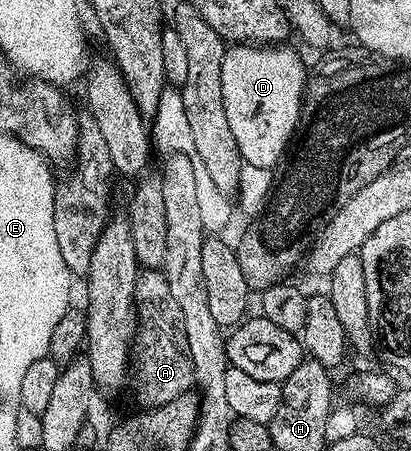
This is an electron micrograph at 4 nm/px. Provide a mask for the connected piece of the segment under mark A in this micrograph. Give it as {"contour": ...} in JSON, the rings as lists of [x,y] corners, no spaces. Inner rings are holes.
{"contour":[[[146,271],[139,276],[134,292],[134,310],[138,313],[138,332],[136,376],[132,385],[138,388],[140,406],[167,405],[172,403],[172,399],[180,399],[180,395],[191,392],[195,384],[192,359],[184,335],[184,319],[176,299],[172,299],[172,290],[168,288],[165,272]]]}

